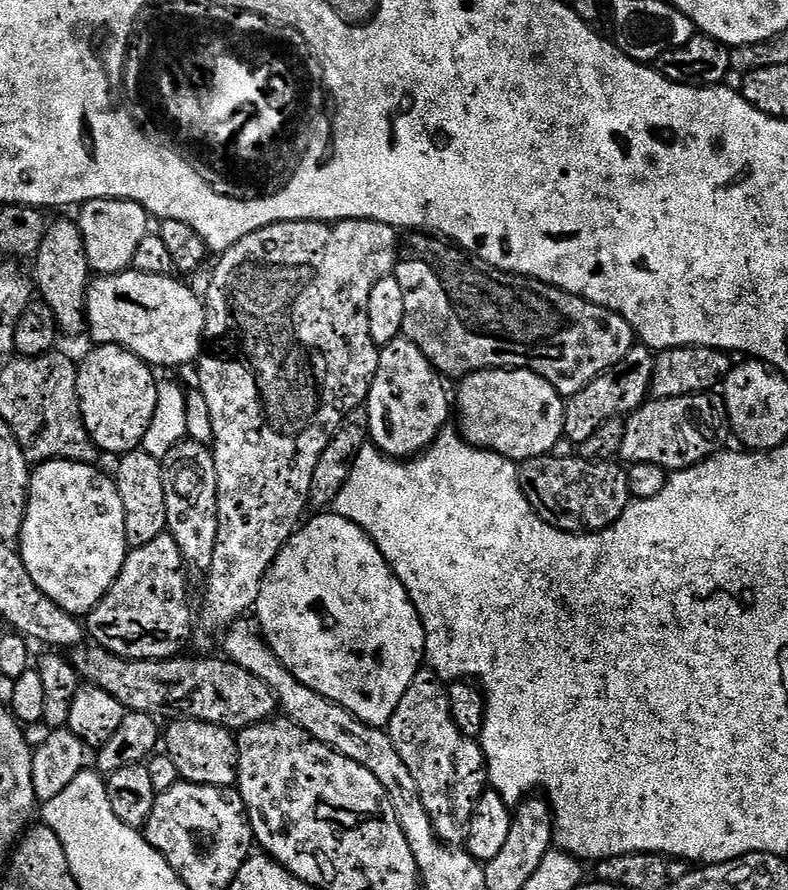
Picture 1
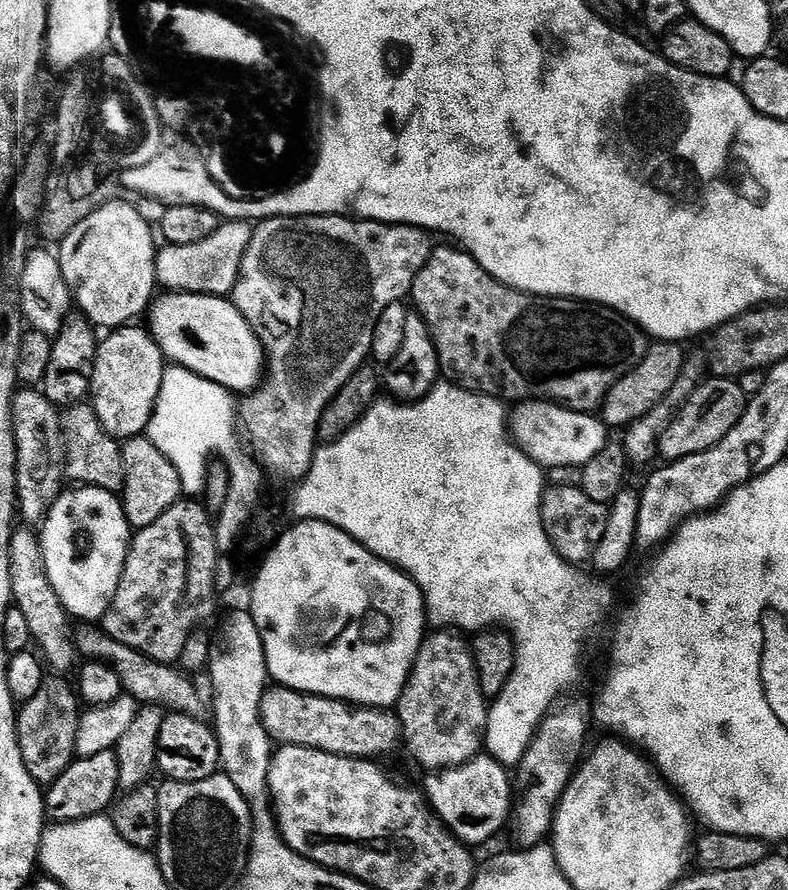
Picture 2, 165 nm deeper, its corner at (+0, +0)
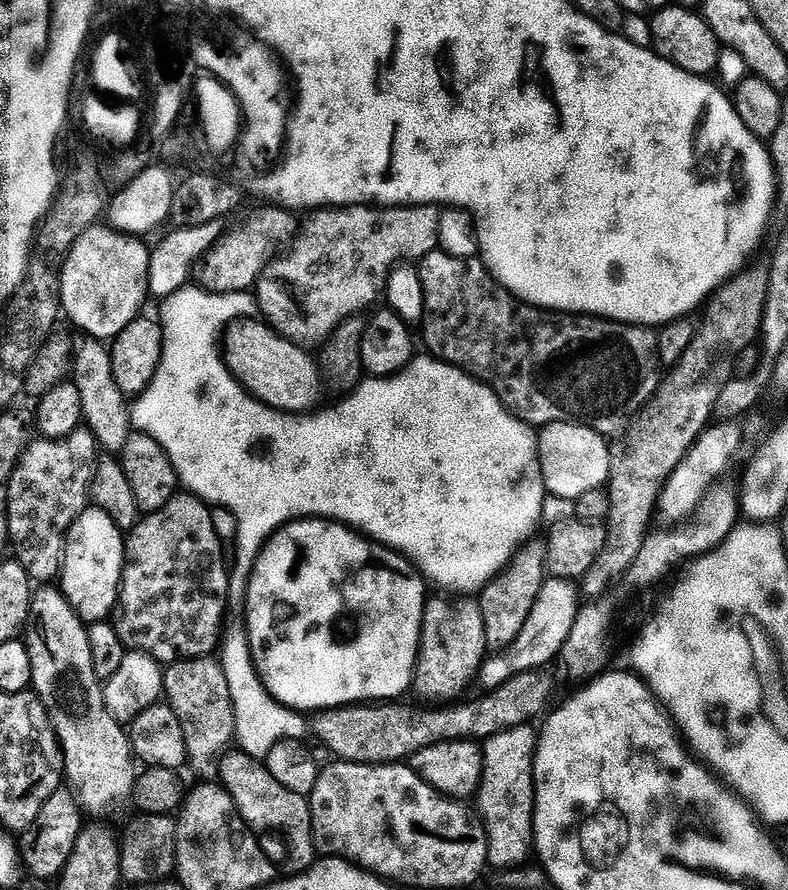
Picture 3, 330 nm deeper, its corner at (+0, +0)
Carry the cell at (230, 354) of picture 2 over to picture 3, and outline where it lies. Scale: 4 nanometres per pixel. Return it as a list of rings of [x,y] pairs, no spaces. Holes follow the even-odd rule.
[[[237,323],[236,330],[229,331],[226,338],[228,369],[263,404],[279,408],[282,412],[311,413],[319,405],[316,403],[323,398],[326,385],[317,357],[315,360],[307,347],[287,340],[267,323],[259,323]]]

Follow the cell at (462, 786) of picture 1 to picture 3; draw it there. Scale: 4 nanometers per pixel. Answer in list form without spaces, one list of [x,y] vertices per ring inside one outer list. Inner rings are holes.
[[[440,594],[424,605],[424,629],[420,633],[420,658],[416,662],[414,680],[415,691],[424,696],[442,696],[448,698],[456,695],[466,684],[477,677],[481,664],[489,655],[486,642],[486,622],[484,621],[479,599],[468,594]]]

